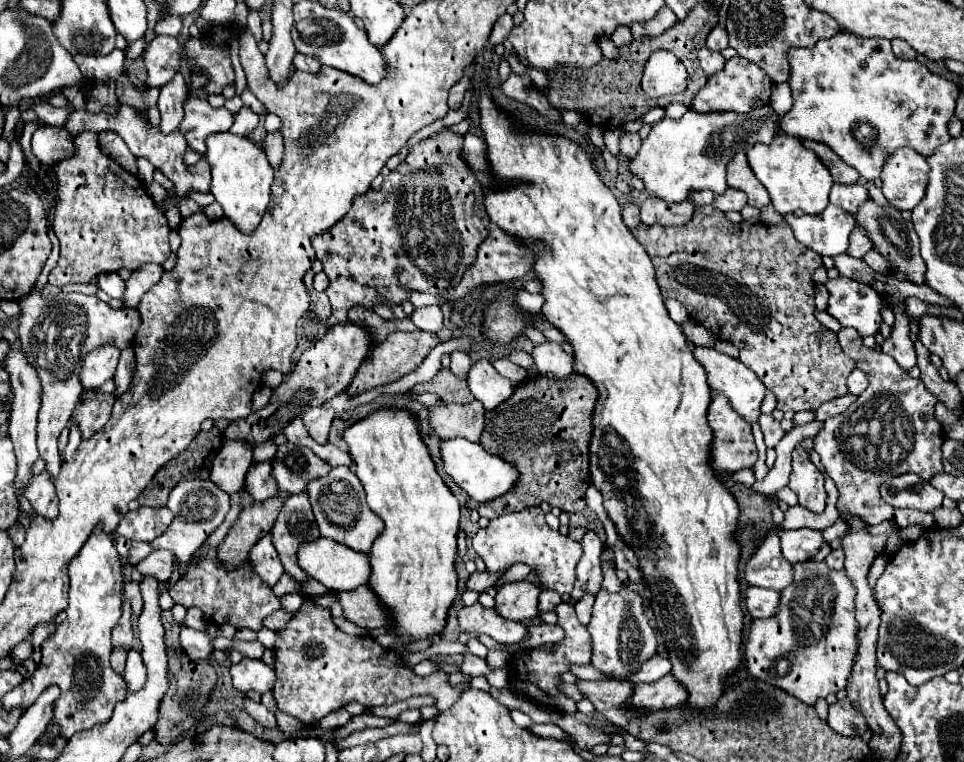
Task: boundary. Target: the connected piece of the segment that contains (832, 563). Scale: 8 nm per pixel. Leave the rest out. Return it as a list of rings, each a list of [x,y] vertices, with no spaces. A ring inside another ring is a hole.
[[[842,548],[832,550],[832,552],[826,556],[826,564],[828,564],[832,570],[842,570],[842,568],[844,568],[844,550],[842,550]]]

